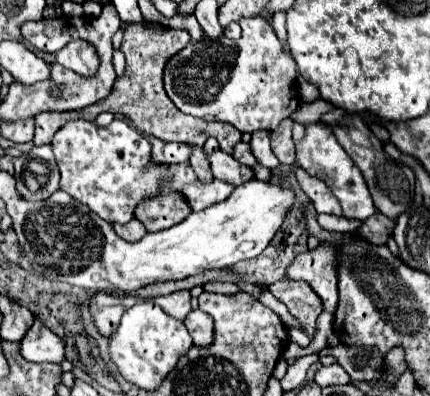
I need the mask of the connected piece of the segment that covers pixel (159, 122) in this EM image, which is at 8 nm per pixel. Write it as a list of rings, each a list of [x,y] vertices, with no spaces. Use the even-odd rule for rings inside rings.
[[[128,23],[128,27],[124,29],[124,41],[122,41],[122,53],[126,55],[126,73],[116,79],[108,99],[94,103],[92,107],[86,107],[84,111],[68,111],[68,113],[40,113],[36,115],[36,133],[34,133],[34,145],[46,145],[50,143],[52,135],[68,121],[74,119],[86,119],[86,121],[94,121],[98,117],[98,113],[102,111],[110,111],[110,113],[122,113],[126,115],[134,127],[146,135],[154,135],[158,139],[165,142],[186,143],[193,145],[196,149],[202,149],[204,141],[208,137],[216,137],[220,143],[220,149],[230,153],[232,147],[236,143],[240,143],[242,133],[236,131],[232,125],[218,121],[208,122],[198,119],[184,113],[180,113],[176,109],[176,105],[168,99],[164,85],[162,85],[162,69],[166,65],[166,61],[178,53],[180,49],[184,49],[188,43],[188,33],[184,29],[170,29],[164,27],[160,29],[152,29],[146,27],[142,23]]]

